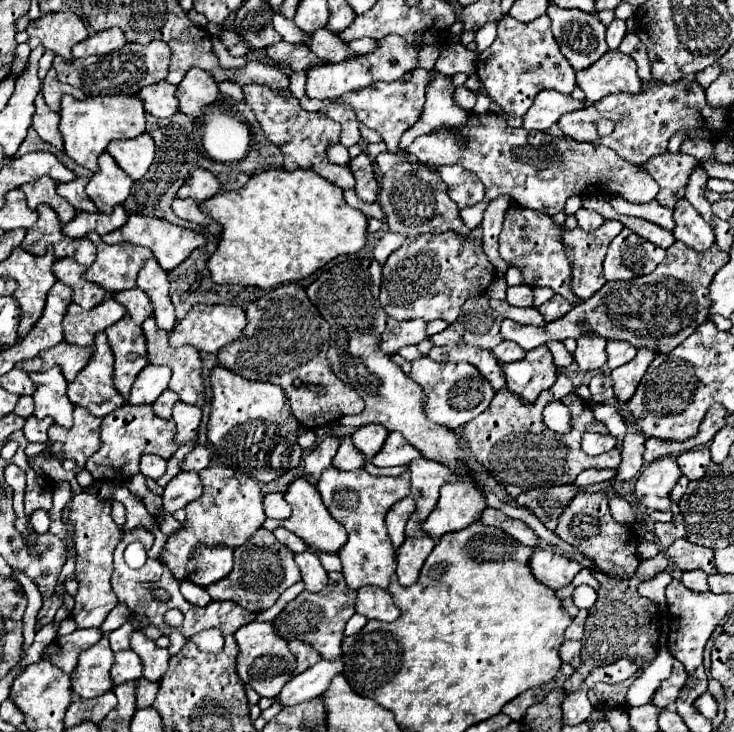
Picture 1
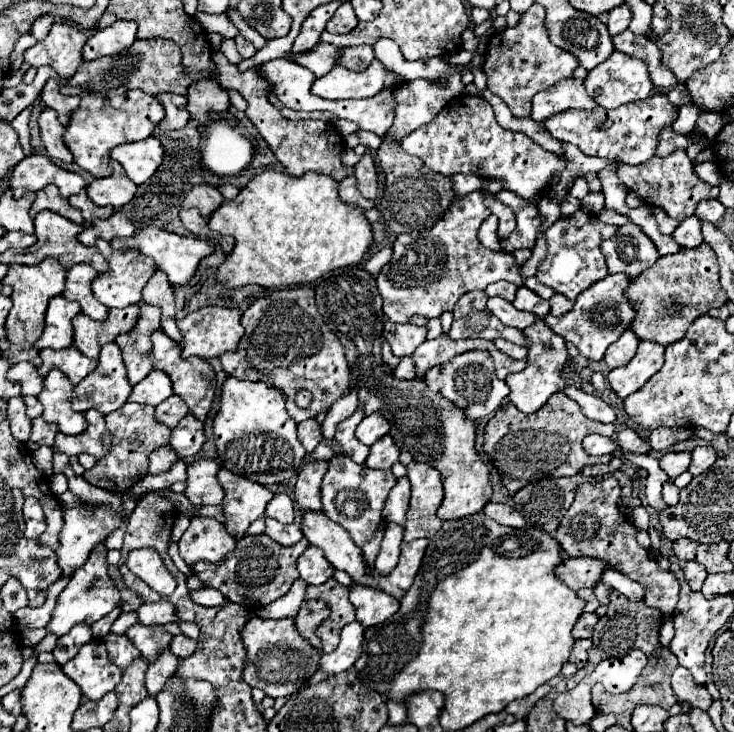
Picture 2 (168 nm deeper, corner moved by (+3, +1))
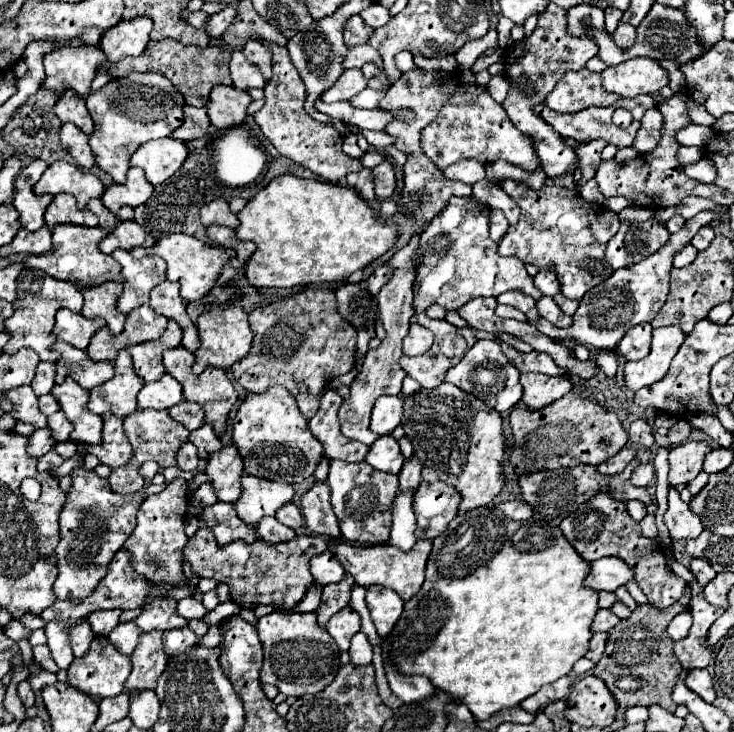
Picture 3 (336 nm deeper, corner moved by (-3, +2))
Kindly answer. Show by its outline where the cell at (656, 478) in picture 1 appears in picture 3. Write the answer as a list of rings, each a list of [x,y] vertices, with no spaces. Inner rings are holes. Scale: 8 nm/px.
[[[685,442],[669,450],[669,486],[689,484],[701,470],[703,460],[711,452],[707,442]]]

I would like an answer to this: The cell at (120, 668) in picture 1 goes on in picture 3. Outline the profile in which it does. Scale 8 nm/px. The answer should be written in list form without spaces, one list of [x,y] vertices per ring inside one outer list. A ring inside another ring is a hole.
[[[131,620],[131,622],[121,622],[113,628],[113,632],[109,634],[109,640],[115,644],[115,648],[119,648],[119,652],[131,656],[137,640],[141,636],[141,628]]]

